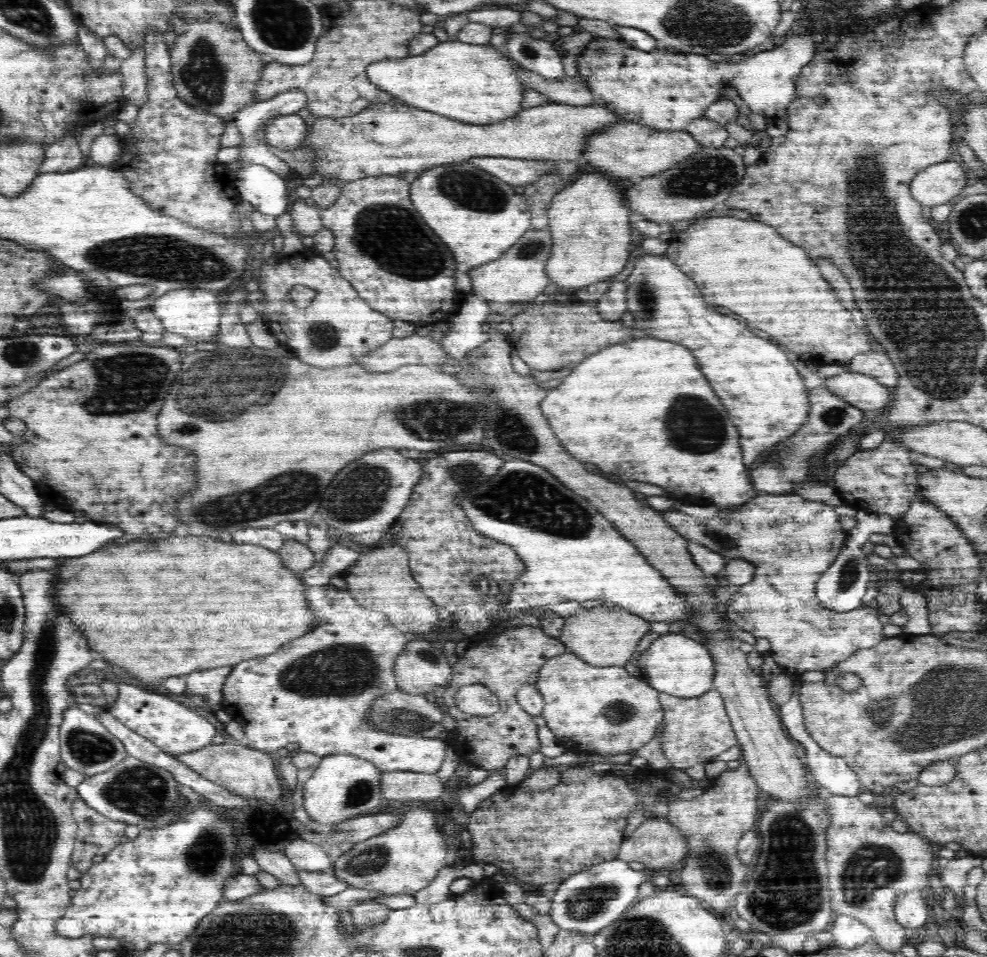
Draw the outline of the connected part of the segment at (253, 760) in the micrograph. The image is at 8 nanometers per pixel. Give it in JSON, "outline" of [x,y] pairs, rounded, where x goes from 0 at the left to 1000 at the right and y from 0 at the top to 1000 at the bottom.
{"outline":[[[229,768],[226,777],[213,777],[201,785],[180,788],[177,790],[184,798],[197,804],[203,811],[222,819],[233,825],[235,830],[249,833],[250,835],[267,836],[278,840],[286,834],[286,827],[289,821],[284,815],[281,805],[279,789],[267,787],[252,782],[246,775],[239,775],[237,771]]]}

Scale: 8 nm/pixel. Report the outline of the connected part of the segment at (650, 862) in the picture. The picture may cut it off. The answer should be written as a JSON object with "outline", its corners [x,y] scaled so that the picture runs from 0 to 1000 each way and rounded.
{"outline":[[[657,853],[633,878],[626,897],[635,902],[644,899],[655,908],[688,907],[696,893],[696,880],[691,870],[665,853]]]}

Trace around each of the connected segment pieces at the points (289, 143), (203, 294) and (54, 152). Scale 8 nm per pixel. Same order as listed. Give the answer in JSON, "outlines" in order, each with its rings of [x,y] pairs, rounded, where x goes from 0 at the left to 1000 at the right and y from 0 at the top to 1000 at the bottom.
{"outlines":[[[[302,118],[282,120],[268,130],[268,144],[284,157],[302,156],[308,152],[312,131]]],[[[191,301],[171,303],[156,316],[156,328],[164,334],[168,347],[184,350],[189,355],[195,353],[199,357],[213,357],[215,351],[223,345],[223,316],[218,305],[213,303]]],[[[67,139],[46,155],[46,165],[40,180],[69,180],[89,171],[88,165],[77,147],[76,141]]]]}

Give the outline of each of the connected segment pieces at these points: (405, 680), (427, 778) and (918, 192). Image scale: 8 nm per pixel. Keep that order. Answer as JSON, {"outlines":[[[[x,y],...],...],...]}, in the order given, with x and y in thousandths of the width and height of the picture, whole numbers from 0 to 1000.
{"outlines":[[[[433,667],[413,670],[402,685],[399,700],[404,721],[429,728],[452,716],[459,703],[448,678],[438,675]]],[[[388,806],[385,814],[386,833],[407,839],[433,839],[444,836],[450,828],[450,817],[442,809],[419,806]]],[[[954,168],[935,176],[921,190],[924,206],[936,215],[959,213],[979,195],[979,173],[968,168]]]]}

